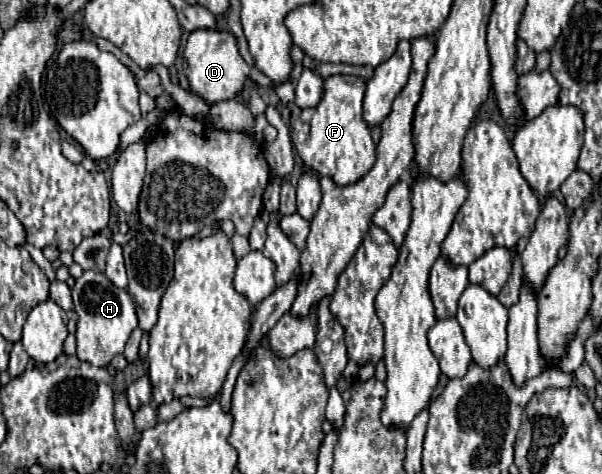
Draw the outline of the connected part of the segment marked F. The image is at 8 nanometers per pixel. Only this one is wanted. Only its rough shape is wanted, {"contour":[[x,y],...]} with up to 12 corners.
{"contour":[[330,76],[292,124],[304,166],[346,186],[376,162],[366,82]]}

